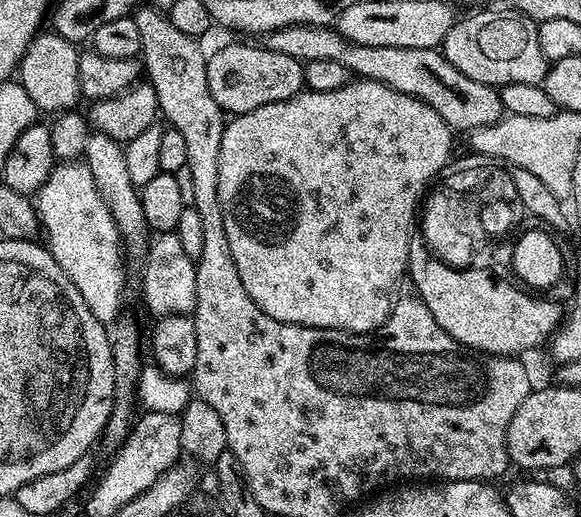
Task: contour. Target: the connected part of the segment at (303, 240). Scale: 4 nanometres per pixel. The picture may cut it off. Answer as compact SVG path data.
M363 78L353 79L333 92L305 90L297 96L258 106L258 110L233 115L225 123L222 154L218 154L218 202L222 206L222 222L226 222L230 254L234 254L238 278L242 278L246 294L250 294L256 305L278 322L301 324L307 328L337 328L354 333L375 332L382 327L392 313L396 283L405 279L408 270L410 238L414 235L412 223L417 223L418 209L430 185L453 159L452 136L453 129L442 122L442 114L426 102L402 94L382 82Z

